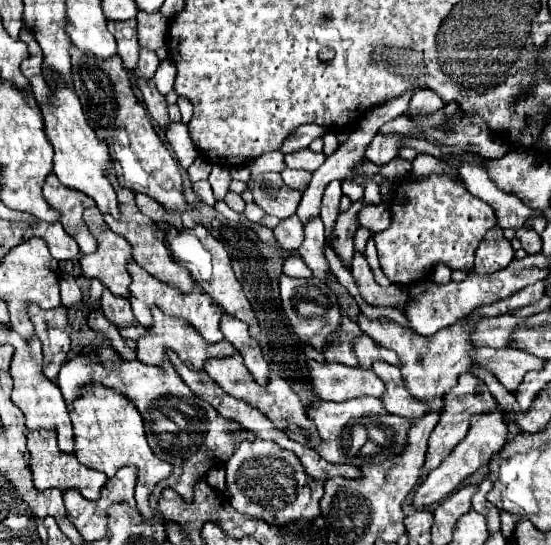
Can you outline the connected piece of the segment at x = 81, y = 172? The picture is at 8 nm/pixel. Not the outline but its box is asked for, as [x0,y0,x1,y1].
[20,28,120,218]

